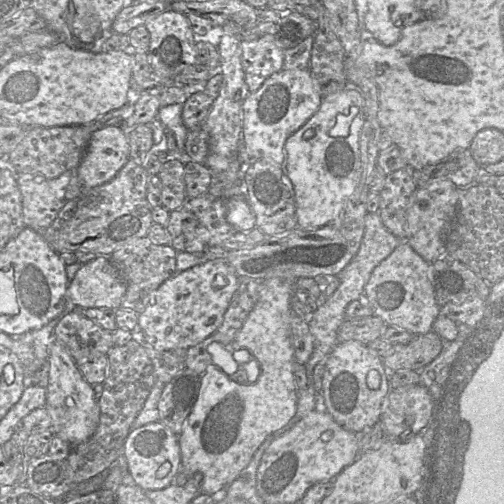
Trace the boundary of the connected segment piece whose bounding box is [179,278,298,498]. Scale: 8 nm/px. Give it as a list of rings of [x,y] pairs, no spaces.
[[[271,278],[263,281],[257,302],[243,326],[228,346],[234,355],[235,371],[226,373],[211,364],[201,377],[197,400],[179,435],[181,469],[188,476],[201,474],[200,492],[214,498],[220,495],[250,463],[256,451],[270,436],[279,436],[289,428],[296,414],[298,391],[293,366],[294,351],[290,339],[291,300],[295,282]]]

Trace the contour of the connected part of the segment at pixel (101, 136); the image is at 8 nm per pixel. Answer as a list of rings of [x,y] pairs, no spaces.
[[[104,126],[93,132],[76,174],[84,188],[112,180],[130,159],[129,143],[120,126]]]

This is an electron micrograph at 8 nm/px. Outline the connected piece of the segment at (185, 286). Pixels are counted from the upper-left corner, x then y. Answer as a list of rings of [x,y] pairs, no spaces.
[[[214,259],[182,271],[164,281],[151,293],[146,308],[139,314],[138,328],[145,340],[157,350],[189,349],[211,336],[221,325],[239,286],[240,278],[235,268],[224,259]]]

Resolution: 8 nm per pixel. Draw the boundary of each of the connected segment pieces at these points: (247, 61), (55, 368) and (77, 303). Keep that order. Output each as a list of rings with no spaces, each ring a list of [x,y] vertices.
[[[265,35],[241,43],[241,61],[250,92],[257,91],[267,78],[283,69],[285,50]]]
[[[54,340],[48,357],[48,385],[46,409],[51,417],[51,429],[73,448],[86,441],[95,432],[100,418],[98,399],[91,386],[82,376],[78,366],[65,347]]]
[[[97,257],[82,265],[69,282],[67,297],[76,308],[118,309],[126,293],[126,282],[108,257]]]

